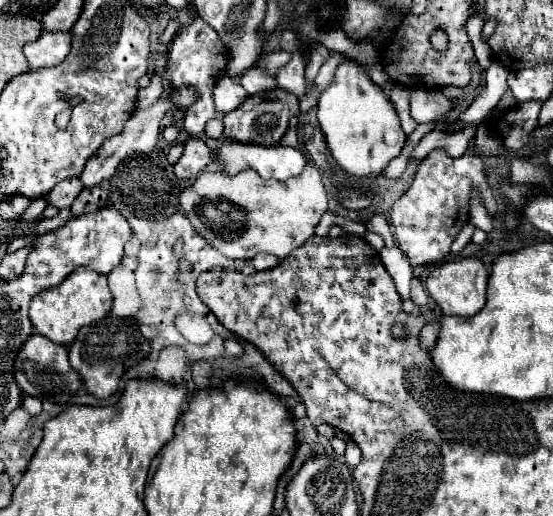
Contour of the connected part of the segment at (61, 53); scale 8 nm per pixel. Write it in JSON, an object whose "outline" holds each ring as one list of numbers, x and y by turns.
{"outline":[[43,31,37,41,25,43,23,55,29,61,29,67,39,69,39,67,53,67,53,65,61,63,69,53,67,37,69,37,69,45,71,45,71,33]]}

